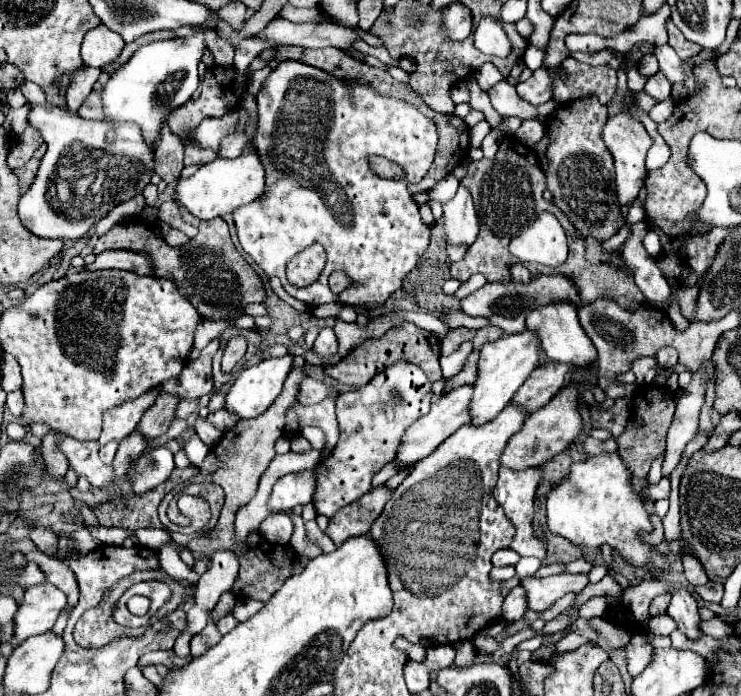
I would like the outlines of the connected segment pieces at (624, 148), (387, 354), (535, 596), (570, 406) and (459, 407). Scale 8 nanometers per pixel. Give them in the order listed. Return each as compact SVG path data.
M620 113L612 119L608 119L608 123L604 125L604 143L608 147L608 151L614 157L614 167L616 167L616 197L620 207L632 203L638 197L638 191L646 179L646 167L644 167L644 159L648 149L652 147L652 137L646 133L644 125L636 119L632 119L628 113Z
M402 323L400 327L390 329L382 339L370 339L370 341L362 343L360 347L350 351L344 359L340 359L336 365L326 365L324 373L342 385L358 389L364 383L368 383L378 371L384 371L386 367L390 367L390 363L396 363L398 359L406 359L408 363L418 365L428 375L428 379L434 383L434 381L442 379L438 357L440 357L440 341L436 335L416 327L414 323Z
M562 573L562 575L550 575L542 579L526 577L522 581L522 587L528 591L528 609L532 611L544 611L548 609L556 599L564 597L566 593L580 593L588 585L588 575L578 573Z
M574 385L560 389L548 405L542 409L530 413L526 417L526 423L518 433L510 437L510 443L504 447L500 455L500 465L508 469L528 469L528 467L540 467L554 455L562 453L574 437L582 431L582 417L578 413L578 391Z
M466 385L466 387L458 387L442 397L438 397L434 403L432 403L432 409L430 413L426 413L424 417L420 417L416 423L412 423L404 437L402 437L402 443L398 447L398 453L394 457L394 463L400 467L400 469L406 469L410 467L412 463L418 463L422 461L424 457L428 457L446 437L450 437L454 431L458 431L462 425L468 423L470 419L470 413L466 411L466 407L470 405L470 391L472 391L472 385Z

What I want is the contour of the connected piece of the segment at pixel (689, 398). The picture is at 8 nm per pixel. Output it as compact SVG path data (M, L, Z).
M711 359L704 363L704 369L706 371L694 375L692 383L684 389L684 397L680 397L672 425L666 433L666 457L664 457L664 467L662 467L664 477L668 477L676 469L686 443L696 435L698 413L704 399L706 379L708 377L714 379L714 365Z

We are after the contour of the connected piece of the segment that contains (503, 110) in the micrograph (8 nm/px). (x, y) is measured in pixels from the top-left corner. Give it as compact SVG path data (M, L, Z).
M502 79L500 83L496 83L490 91L490 101L492 107L502 115L502 117L510 117L516 115L520 119L538 119L544 127L546 127L546 117L542 117L534 105L528 105L524 99L518 97L514 85L510 85L506 79Z

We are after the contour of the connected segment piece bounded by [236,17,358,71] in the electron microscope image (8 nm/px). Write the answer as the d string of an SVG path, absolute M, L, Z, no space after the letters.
M276 17L258 35L238 43L238 47L236 47L236 67L238 67L238 71L244 71L256 55L260 55L266 49L280 47L280 45L298 45L298 47L312 47L312 49L338 47L338 49L346 51L346 49L352 47L352 41L356 41L356 39L358 39L356 33L352 29L344 27L344 25L336 25L336 23L328 23L328 21L324 21L324 23L292 23L292 21L286 21L282 17Z

